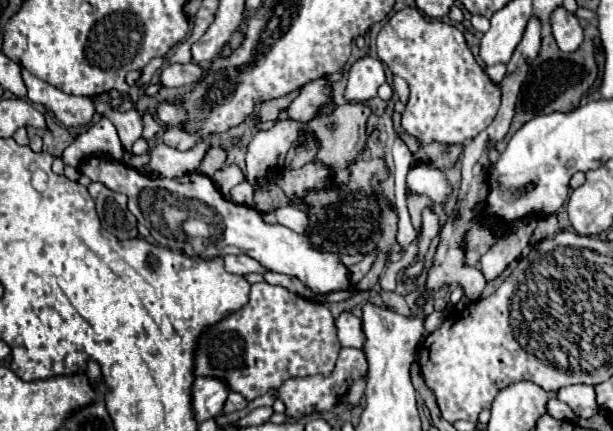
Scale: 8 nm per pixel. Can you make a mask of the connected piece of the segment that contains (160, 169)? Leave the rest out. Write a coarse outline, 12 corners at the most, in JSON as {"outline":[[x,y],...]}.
{"outline":[[159,142],[141,172],[177,178],[197,170],[209,146],[177,152]]}

